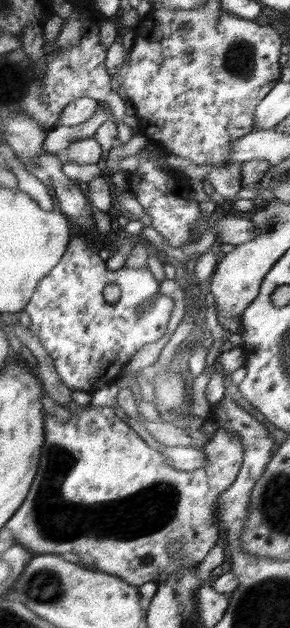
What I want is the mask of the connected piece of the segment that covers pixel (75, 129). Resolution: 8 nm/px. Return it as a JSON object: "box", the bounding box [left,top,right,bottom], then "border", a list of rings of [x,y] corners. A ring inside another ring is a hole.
{"box":[44,104,112,156],"border":[[[98,104],[92,118],[78,126],[55,126],[47,131],[44,141],[44,149],[54,155],[62,156],[70,143],[79,141],[80,139],[92,138],[96,134],[97,128],[112,118],[110,115],[110,107],[106,104]]]}

